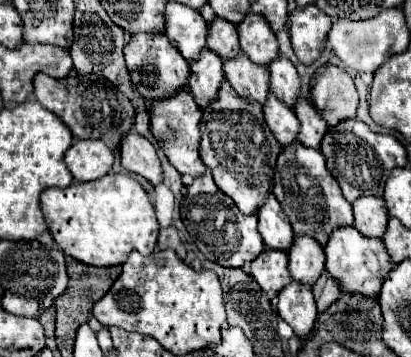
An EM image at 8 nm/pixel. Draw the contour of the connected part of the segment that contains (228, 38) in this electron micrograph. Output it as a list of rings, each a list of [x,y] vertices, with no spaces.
[[[214,17],[214,21],[208,25],[206,47],[216,51],[222,59],[236,57],[240,53],[236,25],[226,21],[226,19],[222,19],[222,17]]]

